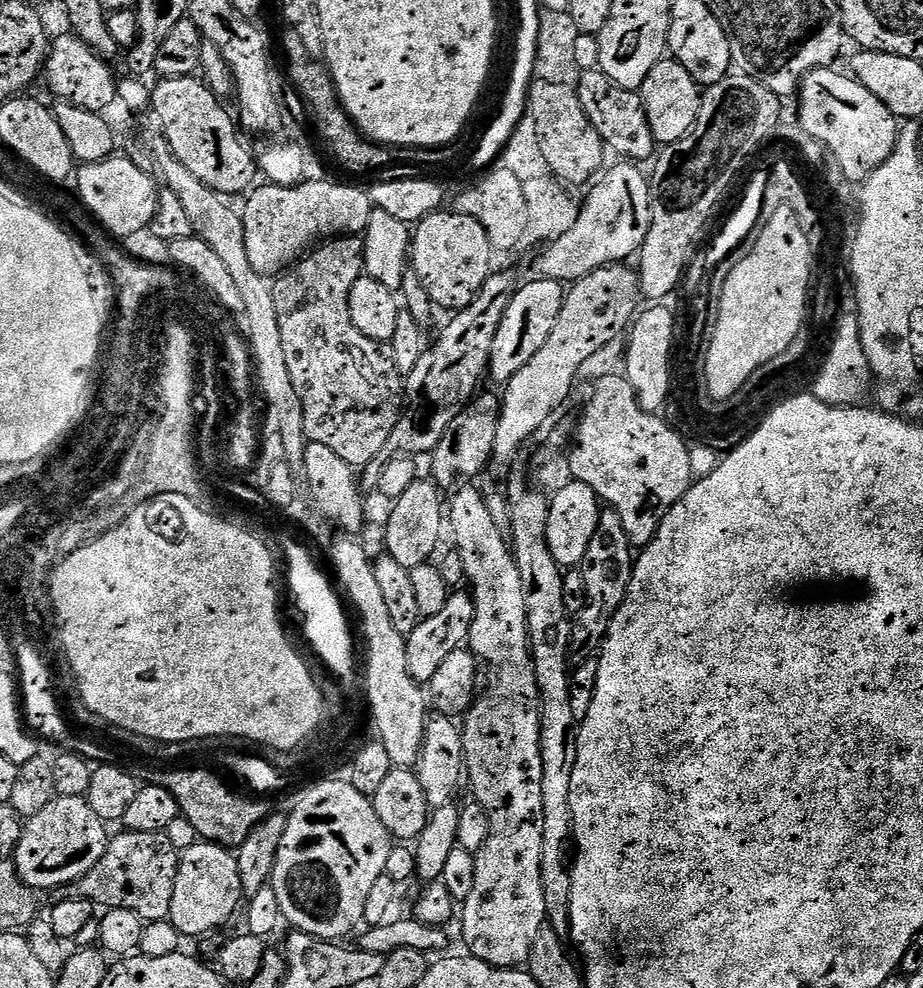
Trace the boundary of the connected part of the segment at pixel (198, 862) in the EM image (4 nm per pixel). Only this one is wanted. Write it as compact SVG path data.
M197 842L189 848L183 849L179 853L179 858L180 865L176 868L168 919L179 930L181 937L202 936L224 923L235 910L236 902L240 898L240 884L242 885L240 866L236 863L235 855L229 849L207 842Z

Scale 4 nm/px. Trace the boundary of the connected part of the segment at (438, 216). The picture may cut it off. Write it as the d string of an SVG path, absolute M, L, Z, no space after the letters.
M453 210L430 213L415 225L410 240L410 267L437 309L470 306L494 271L492 256L494 249L482 223Z

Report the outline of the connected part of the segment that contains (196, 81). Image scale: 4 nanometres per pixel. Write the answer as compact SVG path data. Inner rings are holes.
M195 75L183 76L182 78L164 78L159 81L160 85L151 89L151 111L156 111L160 119L159 131L168 141L168 149L206 186L220 193L225 198L232 198L235 192L247 193L253 187L252 179L258 176L258 160L255 155L248 153L246 145L240 141L241 133L238 131L237 121L223 108L221 97L215 96L204 83L203 79Z

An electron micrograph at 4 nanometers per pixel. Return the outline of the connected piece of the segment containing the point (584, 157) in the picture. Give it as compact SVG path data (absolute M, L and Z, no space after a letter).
M536 80L528 91L527 111L534 116L538 125L539 145L547 171L557 181L587 185L605 167L604 139L598 130L594 130L586 110L582 110L575 87Z

